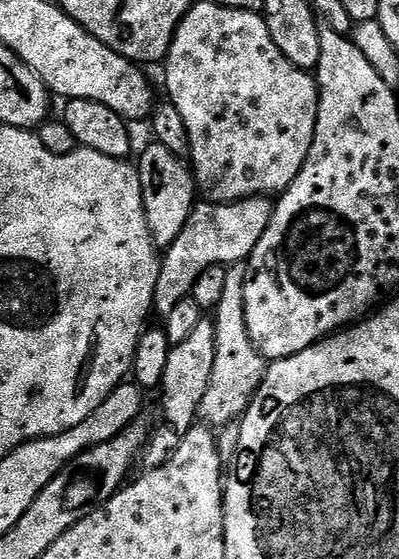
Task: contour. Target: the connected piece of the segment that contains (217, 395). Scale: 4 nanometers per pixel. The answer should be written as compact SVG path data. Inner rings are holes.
M236 264L226 271L219 299L215 302L215 355L213 356L213 376L205 388L205 396L199 405L199 418L208 427L227 426L234 423L251 402L251 397L259 390L265 373L265 359L249 340L245 324L245 276L246 269Z

